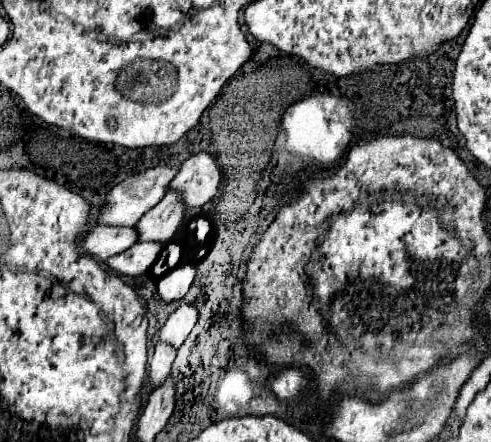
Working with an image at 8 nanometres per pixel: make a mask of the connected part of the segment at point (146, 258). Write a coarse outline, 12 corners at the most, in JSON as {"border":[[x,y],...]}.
{"border":[[135,242],[105,264],[127,276],[149,272],[161,244]]}

